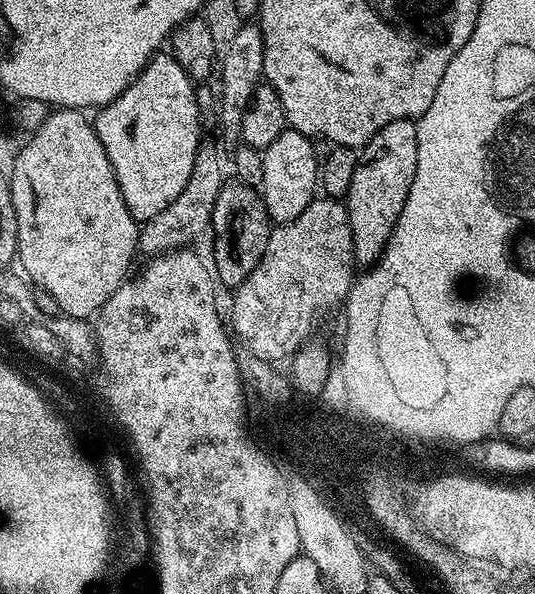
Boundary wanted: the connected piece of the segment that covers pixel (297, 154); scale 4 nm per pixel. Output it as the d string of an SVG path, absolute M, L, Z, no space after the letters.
M285 130L282 134L278 134L278 138L274 138L274 142L270 142L268 148L263 149L262 182L258 191L264 197L268 219L276 224L288 224L294 218L298 218L298 214L302 214L302 210L306 210L306 206L310 206L310 202L317 195L318 156L316 160L316 148L312 144L315 143L302 133Z

